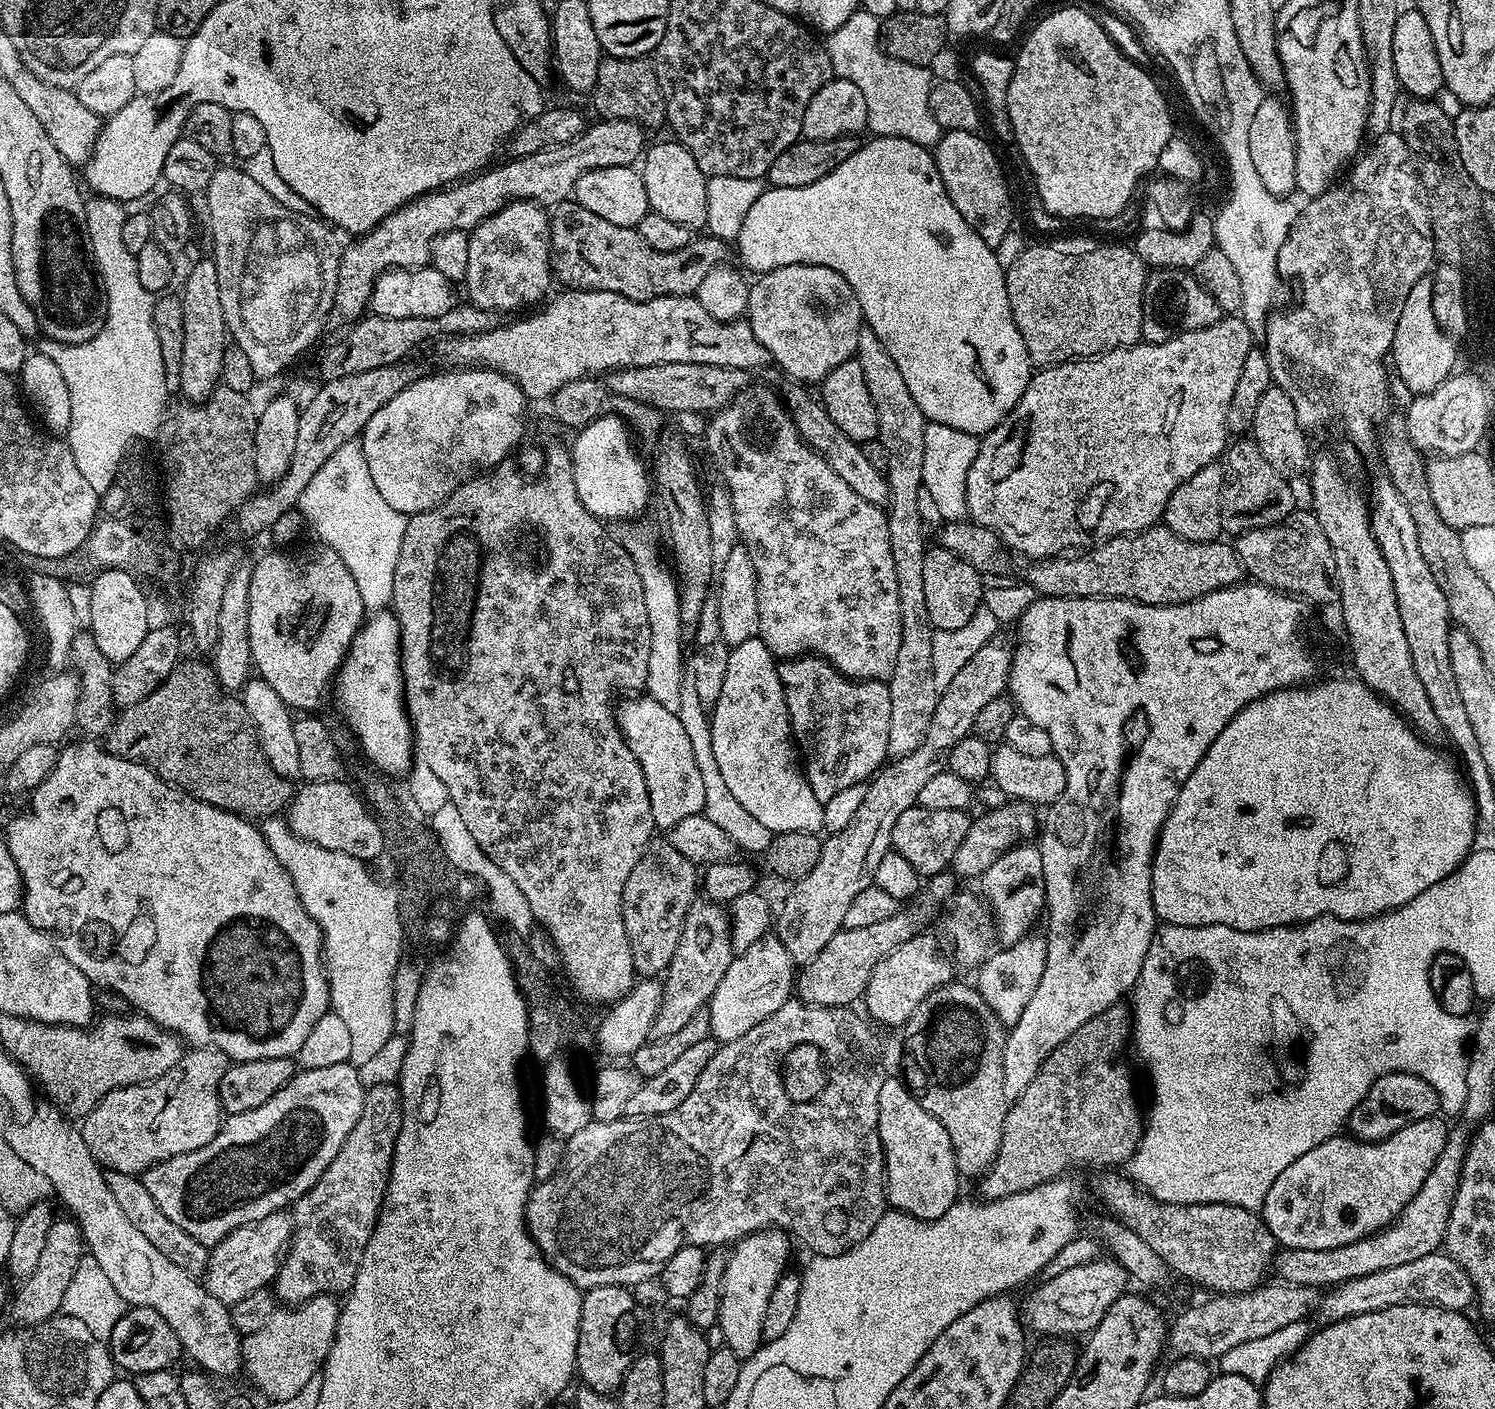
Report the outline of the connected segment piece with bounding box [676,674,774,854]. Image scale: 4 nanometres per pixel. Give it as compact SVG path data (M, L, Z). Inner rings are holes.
M691 674L685 675L683 680L680 710L676 712L676 717L685 729L685 733L689 735L690 746L694 746L694 762L698 762L698 770L702 770L702 786L706 790L703 815L708 816L710 822L715 822L734 841L741 853L764 854L770 846L774 833L766 826L762 826L762 822L758 822L758 818L754 818L750 810L745 810L742 802L738 802L738 798L734 798L734 794L730 794L730 789L726 787L726 782L718 770L718 761L714 758L710 714L702 698L698 698L698 690L695 689L694 678Z

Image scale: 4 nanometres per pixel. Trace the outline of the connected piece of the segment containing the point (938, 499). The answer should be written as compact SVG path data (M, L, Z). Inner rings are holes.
M931 422L924 425L924 457L922 458L922 474L924 482L922 487L928 491L930 498L934 498L934 503L938 510L942 510L945 521L960 522L968 516L966 506L966 474L970 472L970 466L980 449L980 440L975 436L966 434L962 430L954 430L954 426L942 426Z

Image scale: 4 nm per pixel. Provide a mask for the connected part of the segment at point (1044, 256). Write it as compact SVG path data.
M1072 236L1069 240L1054 240L1058 238L1048 238L1045 244L1029 243L1024 252L1014 262L1014 266L1006 269L1004 281L1006 282L1006 294L1010 302L1010 310L1014 322L1018 326L1018 334L1026 342L1026 350L1033 365L1051 366L1062 364L1065 360L1077 358L1091 358L1101 356L1103 352L1113 352L1116 348L1130 348L1141 339L1140 327L1144 321L1144 277L1146 266L1138 258L1138 254L1128 245L1124 244L1095 244L1092 240L1087 240L1084 236Z

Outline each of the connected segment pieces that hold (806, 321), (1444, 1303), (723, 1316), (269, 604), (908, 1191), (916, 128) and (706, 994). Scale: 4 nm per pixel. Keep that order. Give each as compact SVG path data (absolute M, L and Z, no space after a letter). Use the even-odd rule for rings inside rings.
M813 264L782 266L778 270L768 270L757 275L748 290L746 319L754 330L754 338L758 338L762 346L766 346L771 363L776 363L788 378L805 386L819 385L826 378L826 374L834 370L834 366L840 366L842 362L855 357L858 334L862 327L858 298L854 298L850 282L846 282L842 274L826 266Z
M1438 1251L1426 1254L1426 1258L1406 1262L1403 1266L1390 1266L1390 1270L1378 1270L1374 1274L1366 1274L1364 1278L1354 1278L1327 1289L1319 1297L1314 1320L1317 1320L1317 1325L1323 1326L1403 1304L1433 1304L1446 1310L1464 1312L1473 1307L1475 1299L1476 1287L1470 1274L1466 1274L1466 1270L1454 1262L1452 1256Z
M765 1226L761 1232L752 1232L731 1245L728 1252L726 1270L722 1278L720 1291L720 1305L718 1306L718 1326L724 1335L726 1347L734 1350L734 1354L741 1358L756 1355L761 1346L762 1318L766 1318L766 1302L770 1302L770 1294L778 1284L778 1278L784 1276L788 1264L788 1251L791 1250L793 1241L788 1233L781 1232L775 1226Z
M320 546L321 548L308 548L305 552L288 552L292 550L276 550L280 552L268 552L257 564L251 565L252 577L250 578L250 614L248 615L248 637L250 638L250 650L252 651L252 663L259 679L270 682L270 686L282 702L286 702L288 707L308 714L320 704L320 699L324 695L329 695L330 685L335 681L336 673L340 670L340 665L344 663L344 655L348 653L348 647L352 645L352 639L360 631L361 624L366 619L366 609L362 602L362 594L358 594L358 585L354 582L354 574L346 570L346 562L338 558L334 548Z
M889 1075L878 1090L878 1134L884 1151L887 1203L919 1220L942 1218L961 1195L962 1177L956 1169L950 1134L930 1110L922 1110L899 1075Z
M863 10L850 14L838 30L827 33L826 47L833 73L862 90L862 98L866 98L867 131L873 137L906 138L927 149L940 141L942 130L934 122L934 114L930 114L932 72L922 65L908 64L888 55L882 47L882 22L874 14Z
M707 898L693 900L684 919L678 950L674 950L674 958L662 980L660 1005L651 1035L669 1036L686 1026L686 1022L712 999L714 990L718 990L718 982L722 982L722 974L726 974L733 955L732 921L725 905Z

